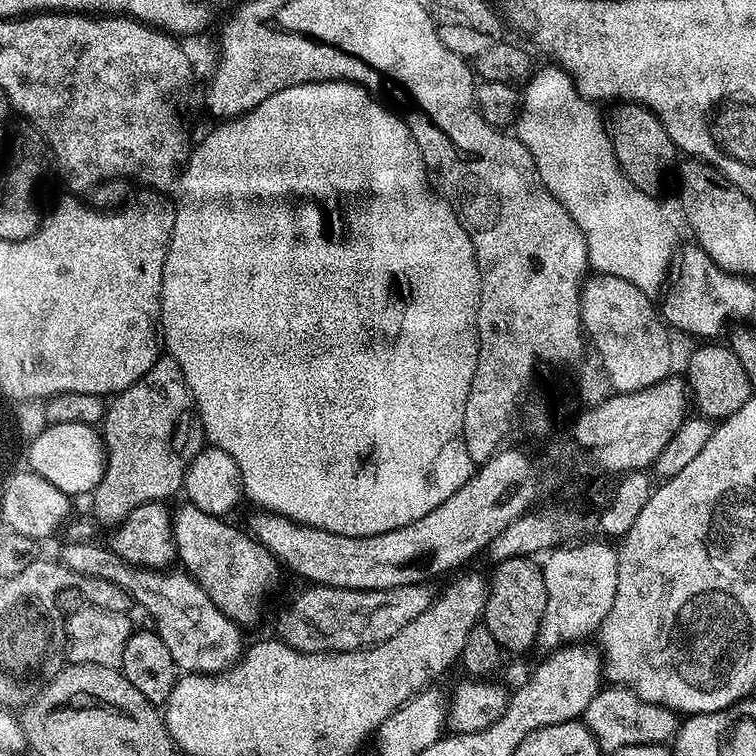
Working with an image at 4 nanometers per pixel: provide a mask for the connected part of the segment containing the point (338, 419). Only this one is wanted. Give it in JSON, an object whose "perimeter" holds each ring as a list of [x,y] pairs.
{"perimeter":[[[323,80],[317,84],[299,84],[286,90],[278,90],[278,94],[270,94],[266,102],[254,106],[244,116],[235,120],[217,123],[212,132],[191,149],[190,155],[178,176],[180,197],[174,200],[172,214],[172,236],[168,240],[168,253],[162,274],[162,294],[160,295],[160,326],[162,344],[170,355],[182,366],[182,374],[192,391],[196,410],[204,426],[207,443],[220,450],[226,450],[237,462],[240,471],[240,483],[243,495],[256,503],[257,509],[276,512],[299,524],[309,524],[318,530],[330,530],[330,534],[346,534],[347,536],[373,536],[386,530],[394,530],[402,526],[410,526],[418,518],[426,518],[430,510],[434,510],[450,494],[454,494],[474,471],[470,454],[466,450],[464,437],[464,415],[466,414],[466,398],[470,398],[470,386],[474,382],[474,374],[478,370],[478,352],[480,350],[480,271],[476,261],[476,251],[472,245],[472,237],[462,223],[461,217],[454,211],[447,199],[439,200],[428,189],[428,176],[424,159],[420,157],[418,146],[414,142],[408,123],[403,115],[391,112],[384,104],[379,104],[372,97],[373,93],[361,84],[353,84],[350,80]]]}

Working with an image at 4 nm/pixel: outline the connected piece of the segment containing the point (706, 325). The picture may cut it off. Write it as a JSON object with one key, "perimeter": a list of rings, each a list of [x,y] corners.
{"perimeter":[[[695,251],[679,257],[678,267],[663,293],[665,296],[664,308],[662,304],[662,319],[669,329],[676,331],[677,328],[685,337],[710,336],[706,338],[716,338],[714,336],[724,328],[724,320],[720,317],[720,303],[732,304],[735,302],[736,296],[732,292],[716,292],[716,288],[727,286],[728,279],[730,279],[729,273],[711,260],[704,251]]]}

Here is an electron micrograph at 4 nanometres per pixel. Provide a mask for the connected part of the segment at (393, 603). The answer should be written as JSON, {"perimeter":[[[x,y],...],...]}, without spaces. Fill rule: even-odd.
{"perimeter":[[[311,585],[278,616],[277,637],[292,649],[304,653],[353,652],[388,641],[407,623],[418,618],[432,601],[425,585],[392,587],[382,591]]]}

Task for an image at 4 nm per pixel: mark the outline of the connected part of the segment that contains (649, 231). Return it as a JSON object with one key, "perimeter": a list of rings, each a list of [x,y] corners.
{"perimeter":[[[537,67],[523,85],[522,107],[514,125],[514,135],[524,143],[526,150],[530,150],[536,163],[539,183],[564,205],[564,209],[572,215],[576,225],[583,230],[588,247],[589,265],[599,275],[624,278],[626,282],[638,286],[638,290],[642,290],[647,296],[655,297],[665,287],[674,257],[677,255],[676,232],[672,229],[663,206],[659,204],[659,199],[638,190],[634,182],[630,182],[620,169],[620,163],[612,153],[605,121],[603,124],[596,113],[597,105],[580,92],[564,68],[553,67]]]}

